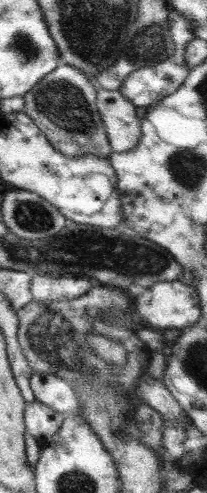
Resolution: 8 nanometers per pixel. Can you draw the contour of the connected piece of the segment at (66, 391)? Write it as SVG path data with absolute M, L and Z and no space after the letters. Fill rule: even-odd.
M33 373L30 387L37 401L57 412L79 414L80 400L73 386L55 374Z

